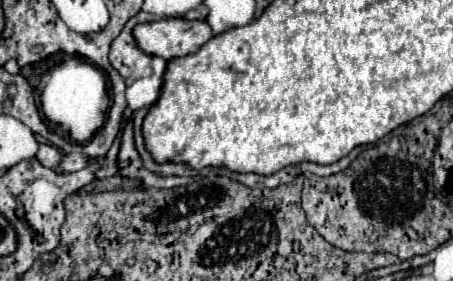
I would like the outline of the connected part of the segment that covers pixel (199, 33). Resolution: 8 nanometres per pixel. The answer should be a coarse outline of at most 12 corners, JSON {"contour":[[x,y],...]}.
{"contour":[[160,19],[134,27],[138,47],[166,61],[196,53],[206,21]]}

